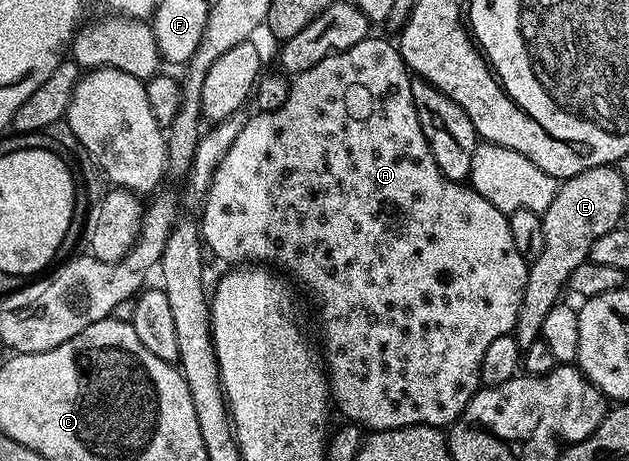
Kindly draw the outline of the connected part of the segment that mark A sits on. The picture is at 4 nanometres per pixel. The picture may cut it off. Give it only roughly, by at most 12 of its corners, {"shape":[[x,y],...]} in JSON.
{"shape":[[369,37],[214,169],[228,265],[316,298],[330,395],[451,427],[530,266]]}

